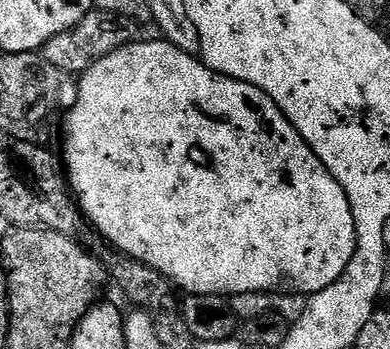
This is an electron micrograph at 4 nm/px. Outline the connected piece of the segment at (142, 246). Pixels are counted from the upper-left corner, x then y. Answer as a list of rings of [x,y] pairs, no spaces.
[[[164,38],[156,39],[142,39],[99,58],[89,69],[80,73],[77,80],[77,101],[64,117],[63,163],[81,215],[105,239],[106,245],[116,248],[123,256],[154,268],[169,280],[170,285],[185,294],[232,298],[248,292],[298,292],[302,298],[308,298],[331,286],[343,275],[357,249],[355,218],[343,186],[335,182],[327,166],[323,166],[311,146],[307,146],[299,130],[295,130],[283,110],[279,110],[279,106],[275,106],[263,90],[242,80],[223,76],[197,56],[179,50]]]

